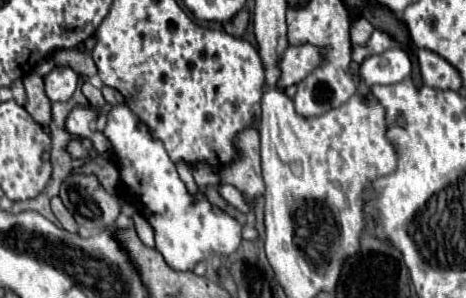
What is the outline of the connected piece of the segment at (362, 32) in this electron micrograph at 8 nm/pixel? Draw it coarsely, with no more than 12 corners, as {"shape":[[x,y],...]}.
{"shape":[[358,17],[352,25],[352,45],[366,45],[374,27]]}

